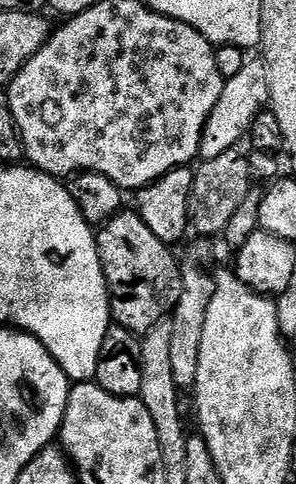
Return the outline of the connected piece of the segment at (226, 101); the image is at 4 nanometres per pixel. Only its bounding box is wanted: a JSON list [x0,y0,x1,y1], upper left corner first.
[199,58,270,160]

